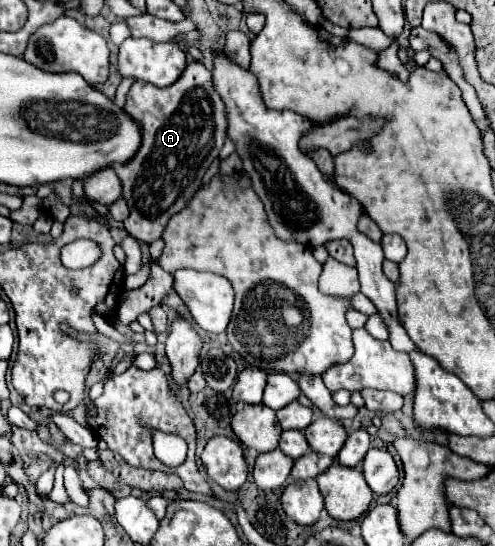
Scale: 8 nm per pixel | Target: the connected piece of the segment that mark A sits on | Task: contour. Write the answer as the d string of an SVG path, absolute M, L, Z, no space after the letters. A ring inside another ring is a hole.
M201 62L189 64L183 78L167 88L137 80L127 94L125 112L141 122L143 144L127 166L113 166L113 170L121 180L123 198L131 210L124 227L131 236L149 245L161 237L167 220L183 210L199 190L205 170L223 148L227 120L223 102L211 86L211 70Z

